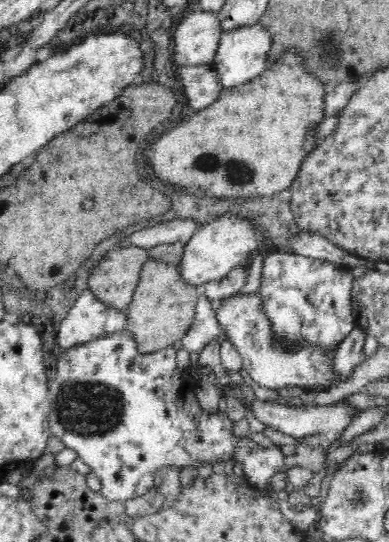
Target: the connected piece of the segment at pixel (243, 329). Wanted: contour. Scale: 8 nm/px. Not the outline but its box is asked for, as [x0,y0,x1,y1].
[215,292,349,392]

